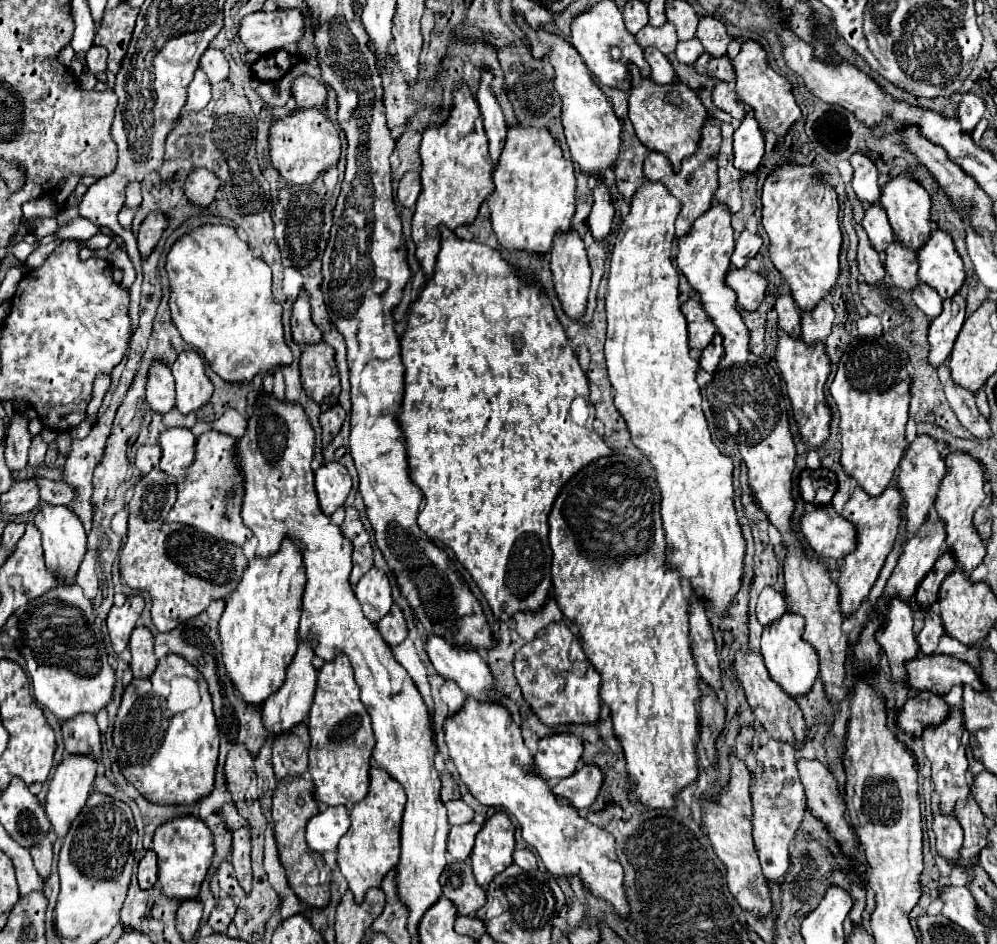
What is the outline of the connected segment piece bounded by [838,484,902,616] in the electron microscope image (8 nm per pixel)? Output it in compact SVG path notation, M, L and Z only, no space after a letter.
M890 484L880 496L868 496L862 488L856 488L850 496L850 500L846 502L844 510L840 512L846 520L850 520L856 526L858 532L858 546L856 552L848 554L844 558L842 564L842 576L838 580L838 588L840 588L840 606L844 616L850 616L852 610L856 610L862 602L862 598L870 592L870 588L874 586L886 556L890 554L896 534L898 534L898 526L902 520L900 514L900 506L902 506L902 496L896 484Z

